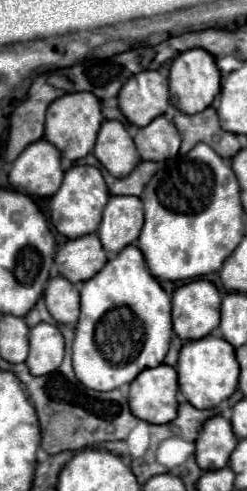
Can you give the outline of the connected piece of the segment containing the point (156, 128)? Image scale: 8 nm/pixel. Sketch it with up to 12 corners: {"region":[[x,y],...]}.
{"region":[[160,115],[138,131],[134,143],[144,161],[178,153],[180,135]]}

